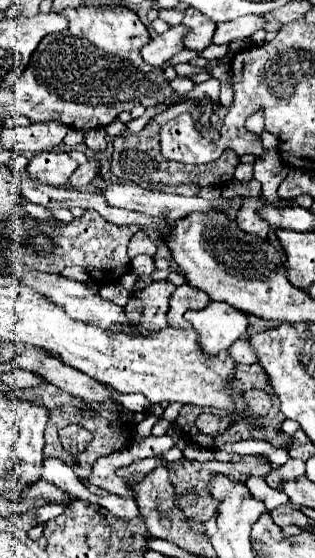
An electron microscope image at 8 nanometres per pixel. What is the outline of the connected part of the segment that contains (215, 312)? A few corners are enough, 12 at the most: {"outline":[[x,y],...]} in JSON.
{"outline":[[223,302],[187,312],[209,356],[245,338],[247,314]]}

